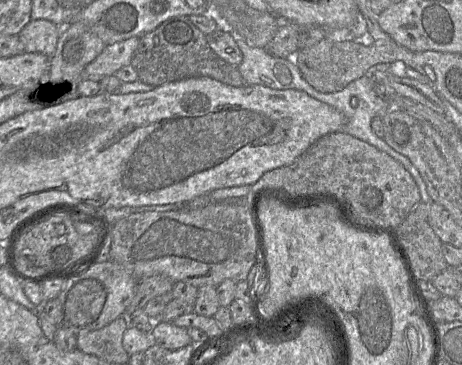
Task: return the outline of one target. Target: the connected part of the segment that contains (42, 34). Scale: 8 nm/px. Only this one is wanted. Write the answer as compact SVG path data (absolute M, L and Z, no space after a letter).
M30 20L18 33L25 53L40 53L52 57L63 27L48 20Z

